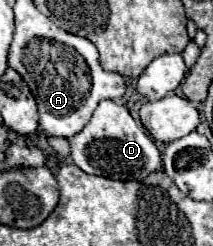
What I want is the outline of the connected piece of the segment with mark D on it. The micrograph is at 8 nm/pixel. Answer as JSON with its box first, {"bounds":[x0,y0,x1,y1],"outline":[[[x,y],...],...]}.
{"bounds":[70,100,162,180],"outline":[[[102,100],[98,104],[82,132],[70,138],[70,150],[70,158],[80,170],[112,180],[144,180],[148,174],[162,168],[160,150],[154,140],[146,134],[142,124],[130,116],[128,108],[114,100]]]}

